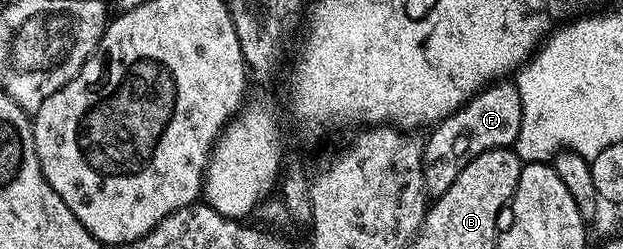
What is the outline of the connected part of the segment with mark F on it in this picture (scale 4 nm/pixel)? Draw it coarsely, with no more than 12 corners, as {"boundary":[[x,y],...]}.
{"boundary":[[509,80],[428,131],[426,195],[447,192],[475,156],[512,147],[523,106]]}

